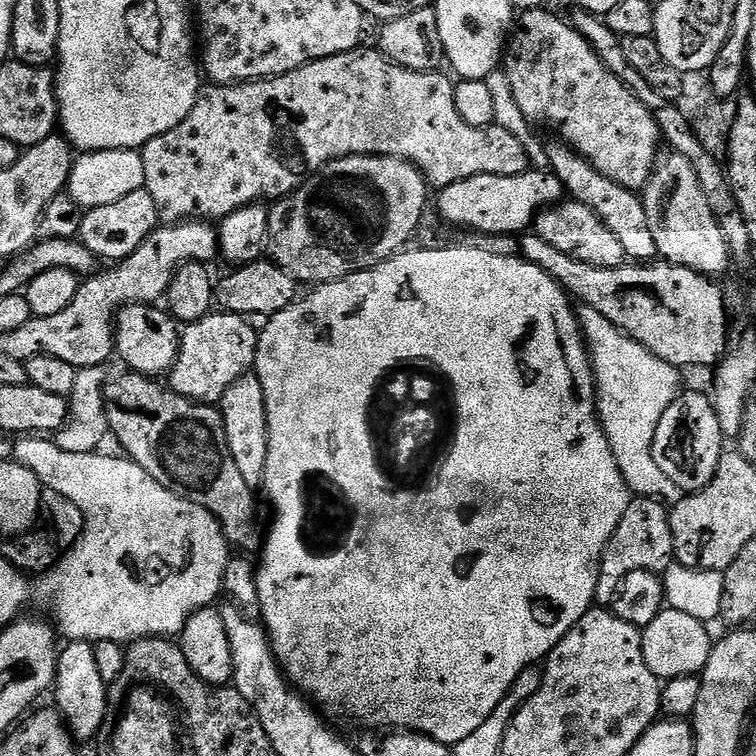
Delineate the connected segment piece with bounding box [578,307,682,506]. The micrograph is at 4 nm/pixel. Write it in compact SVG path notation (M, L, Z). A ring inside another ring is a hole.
M581 307L578 319L588 354L592 357L592 370L596 373L596 412L614 450L622 478L636 496L659 498L669 506L676 505L682 499L680 488L670 482L662 470L658 470L652 447L658 422L662 422L662 414L670 410L672 403L681 394L681 369L650 354L646 346L634 342L634 338L618 330L614 322L602 318L598 310Z

